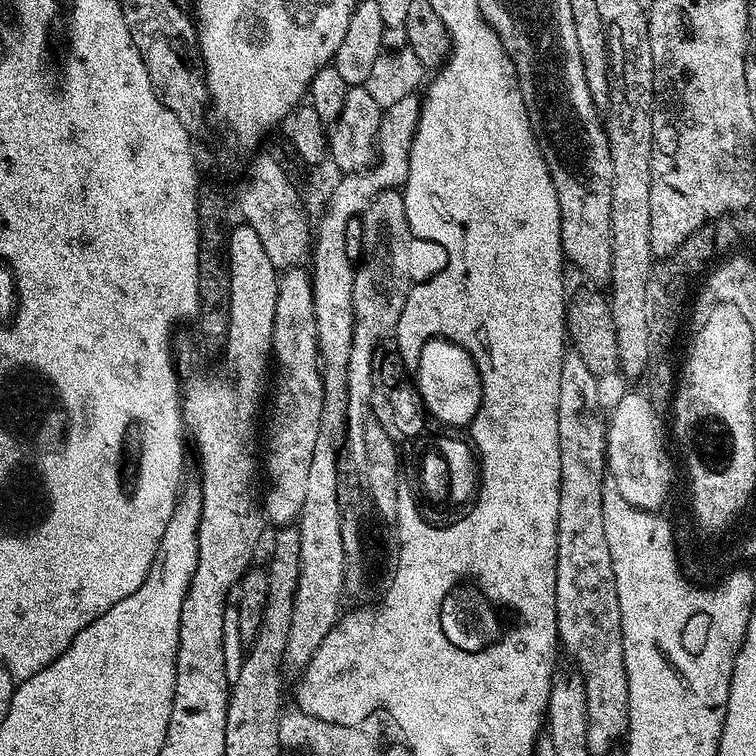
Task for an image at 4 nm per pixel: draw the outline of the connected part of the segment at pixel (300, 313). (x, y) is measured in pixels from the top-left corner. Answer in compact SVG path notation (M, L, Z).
M303 267L287 269L279 277L278 302L274 306L274 334L272 335L272 360L276 389L272 392L272 417L268 420L268 489L262 492L262 512L272 526L288 526L299 517L306 502L306 486L310 486L310 466L316 457L316 445L321 443L322 402L324 381L318 363L316 347L316 319L312 278Z

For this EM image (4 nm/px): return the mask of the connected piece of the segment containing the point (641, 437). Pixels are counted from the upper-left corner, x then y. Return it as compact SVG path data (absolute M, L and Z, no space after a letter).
M630 390L618 397L612 408L612 417L609 415L606 420L606 441L606 472L614 478L618 494L630 503L659 503L666 487L666 476L661 462L659 429L647 401L632 395Z

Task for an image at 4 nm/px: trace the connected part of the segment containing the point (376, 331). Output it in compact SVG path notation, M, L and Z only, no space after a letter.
M387 188L382 194L378 194L366 206L366 210L360 216L362 222L362 246L364 247L358 263L355 265L354 274L354 334L350 342L350 362L346 366L346 437L348 436L348 460L356 467L363 469L366 462L366 422L370 419L370 386L372 385L372 363L374 362L374 350L380 347L384 336L393 331L406 306L406 298L415 284L420 283L425 277L430 277L436 272L444 269L448 261L447 251L440 253L427 252L422 245L416 241L417 233L410 226L406 218L406 206L404 205L403 191Z

